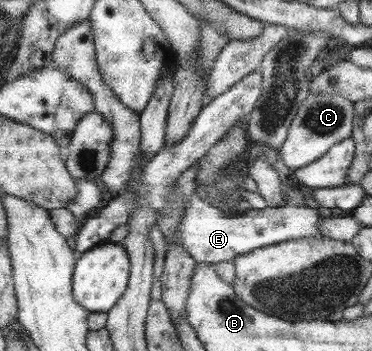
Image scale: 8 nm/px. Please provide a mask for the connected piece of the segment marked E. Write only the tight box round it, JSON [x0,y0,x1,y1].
[175,192,325,265]

